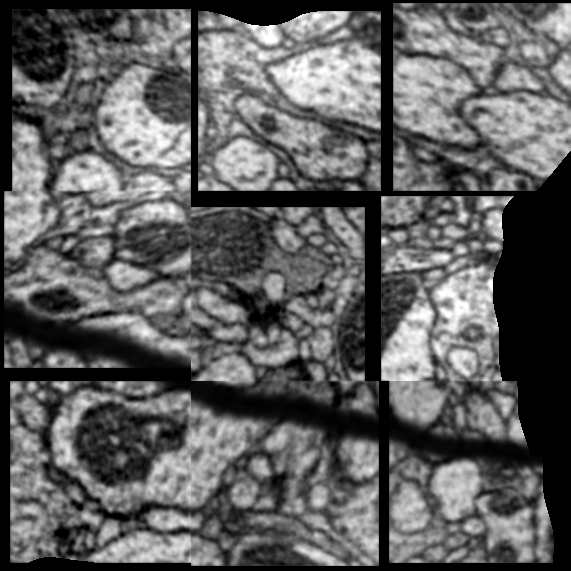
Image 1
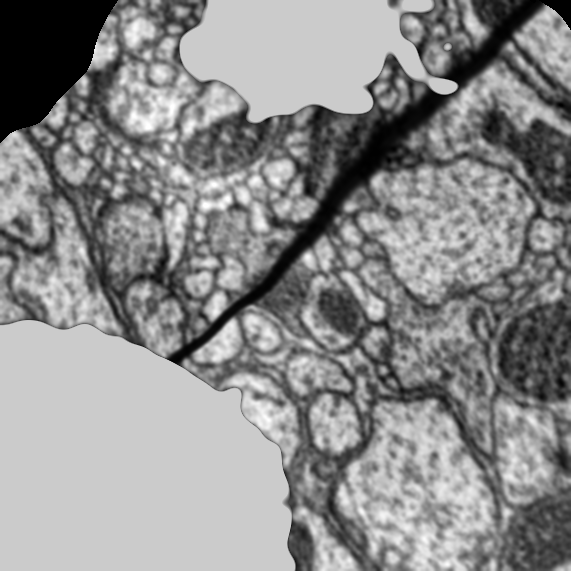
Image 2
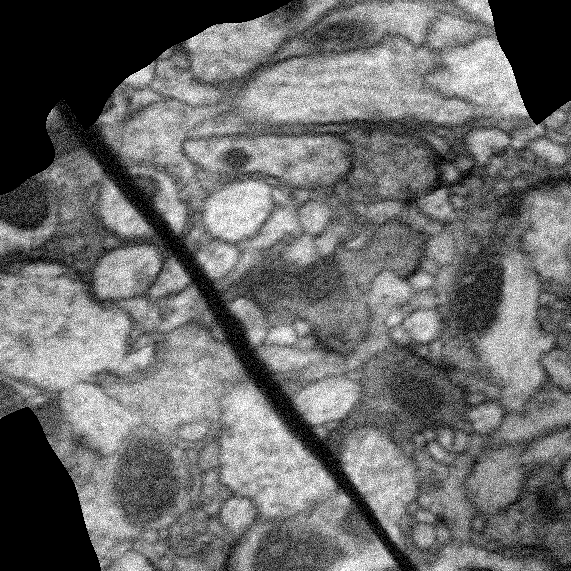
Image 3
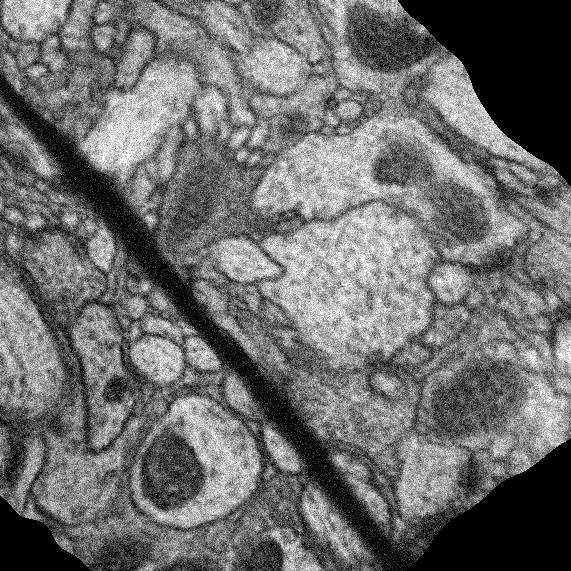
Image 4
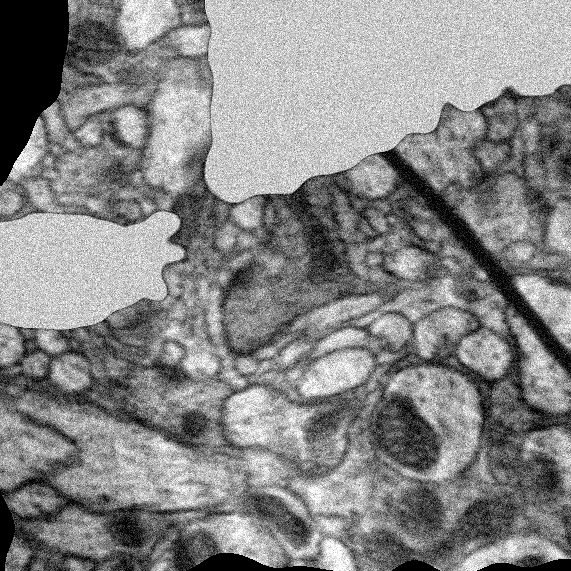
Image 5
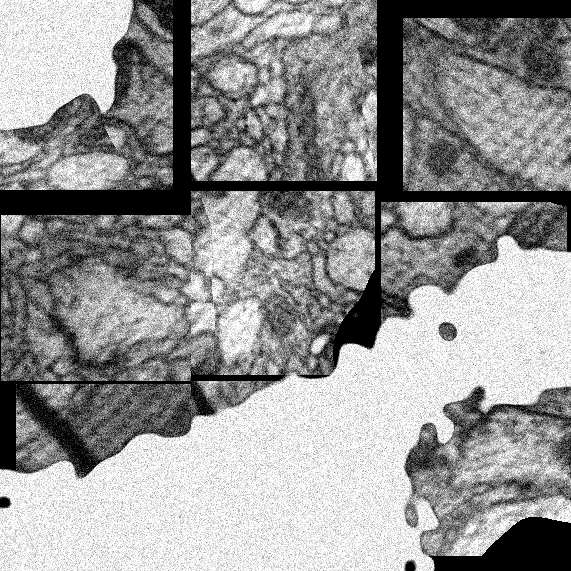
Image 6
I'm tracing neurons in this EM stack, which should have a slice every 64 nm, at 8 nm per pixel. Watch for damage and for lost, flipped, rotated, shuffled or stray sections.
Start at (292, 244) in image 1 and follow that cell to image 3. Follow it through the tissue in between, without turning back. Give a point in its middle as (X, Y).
(303, 251)

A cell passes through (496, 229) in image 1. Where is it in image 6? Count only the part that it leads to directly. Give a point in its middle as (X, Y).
(181, 246)

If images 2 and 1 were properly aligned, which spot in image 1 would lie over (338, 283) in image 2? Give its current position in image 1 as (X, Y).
(183, 265)

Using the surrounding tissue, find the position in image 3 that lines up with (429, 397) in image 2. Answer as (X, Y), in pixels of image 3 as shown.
(148, 357)

